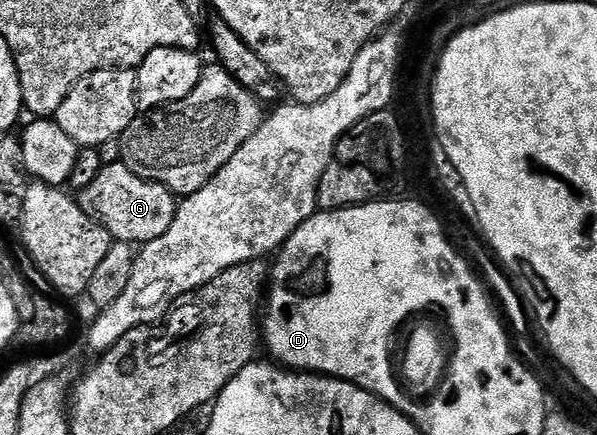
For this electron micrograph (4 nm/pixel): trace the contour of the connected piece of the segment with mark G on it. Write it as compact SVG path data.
M119 160L102 165L99 176L79 192L81 210L109 234L110 239L130 244L144 244L163 236L175 220L178 199L158 182L143 180Z

